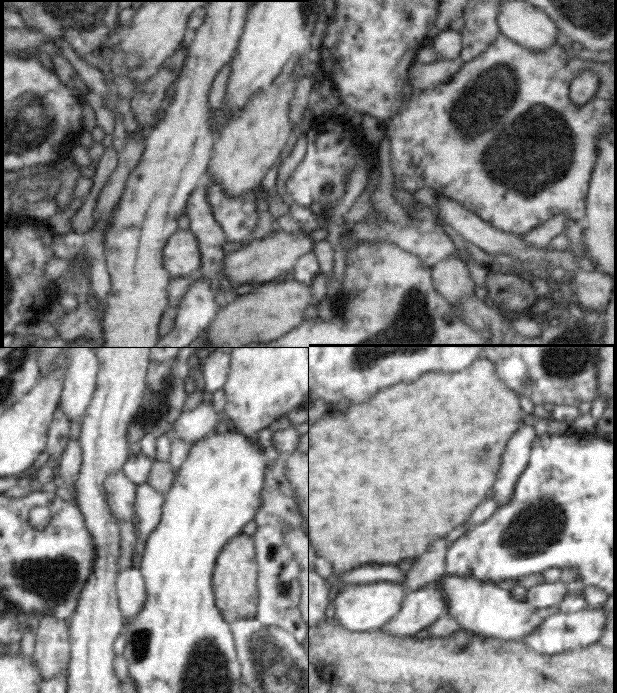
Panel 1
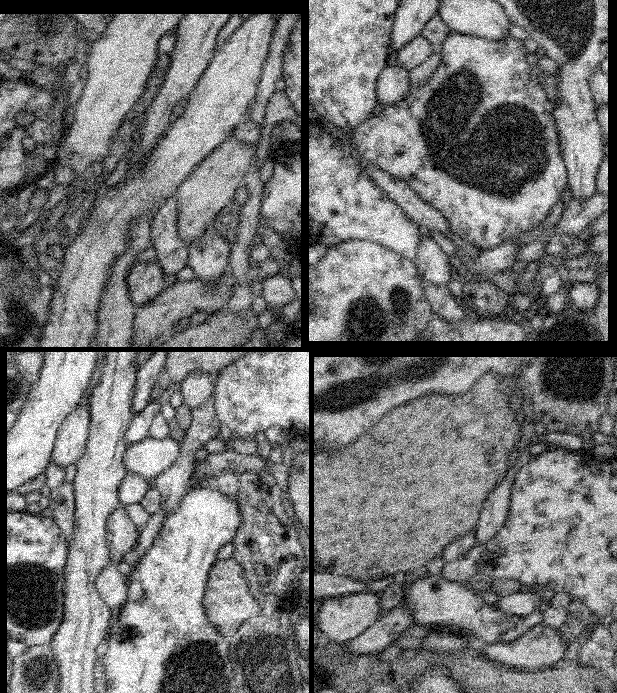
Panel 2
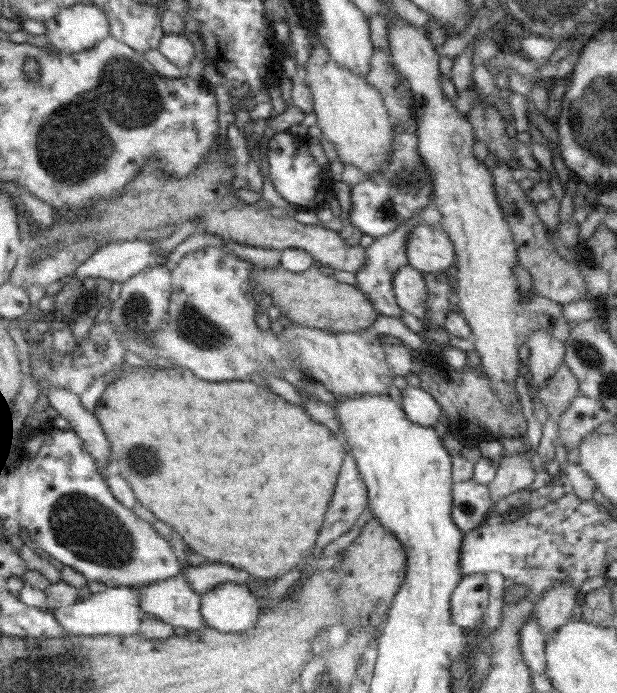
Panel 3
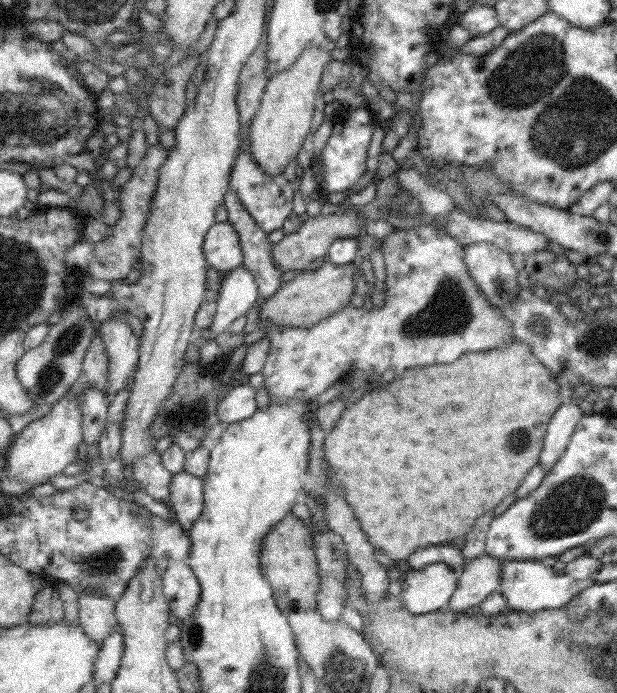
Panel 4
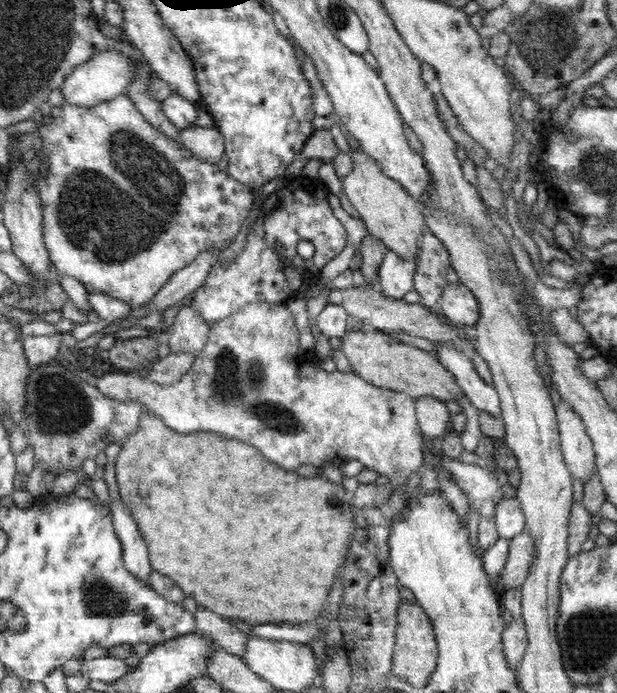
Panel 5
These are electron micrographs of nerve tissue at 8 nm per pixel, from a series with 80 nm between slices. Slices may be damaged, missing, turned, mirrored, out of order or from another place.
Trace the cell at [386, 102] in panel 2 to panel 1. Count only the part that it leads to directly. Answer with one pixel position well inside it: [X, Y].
[422, 75]

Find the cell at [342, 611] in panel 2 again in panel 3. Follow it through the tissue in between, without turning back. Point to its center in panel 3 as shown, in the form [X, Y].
[230, 608]

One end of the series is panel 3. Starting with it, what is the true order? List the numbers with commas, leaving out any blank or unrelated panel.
3, 4, 1, 5, 2

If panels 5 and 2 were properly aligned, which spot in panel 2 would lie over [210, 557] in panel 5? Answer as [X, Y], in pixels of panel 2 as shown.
[419, 516]

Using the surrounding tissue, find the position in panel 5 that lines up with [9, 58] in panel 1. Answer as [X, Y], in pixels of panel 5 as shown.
[615, 103]

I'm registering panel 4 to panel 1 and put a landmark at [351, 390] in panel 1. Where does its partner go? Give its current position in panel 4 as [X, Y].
[393, 369]

